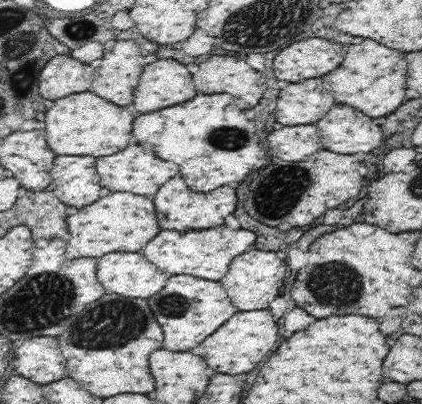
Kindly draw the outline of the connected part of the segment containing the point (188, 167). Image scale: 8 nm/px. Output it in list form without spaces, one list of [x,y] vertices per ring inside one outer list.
[[[219,93],[214,95],[196,94],[193,100],[185,104],[175,104],[171,108],[163,108],[159,112],[141,114],[133,122],[133,144],[150,144],[155,154],[163,160],[173,160],[189,188],[195,192],[211,192],[219,186],[237,185],[251,170],[259,170],[267,166],[270,159],[265,156],[265,149],[255,132],[255,122],[245,118],[245,112],[240,109],[231,95]]]

